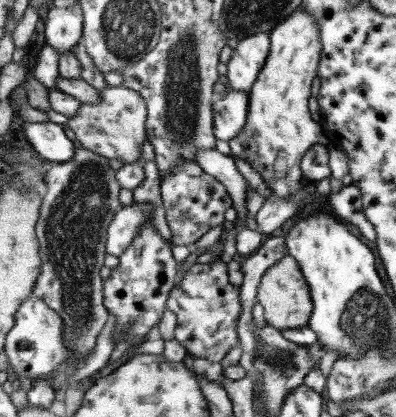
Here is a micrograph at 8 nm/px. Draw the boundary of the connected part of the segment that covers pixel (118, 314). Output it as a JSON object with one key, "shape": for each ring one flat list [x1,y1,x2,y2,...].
{"shape":[[152,214,140,228,132,245,119,257,118,266,111,270,105,280,105,305,116,319,110,334,113,345,121,342,132,344,127,350,130,351,136,347,133,346,135,343,142,343,146,336,159,327,164,313,169,310,168,298,177,285,179,265,172,255,172,247,168,240,154,227]]}

